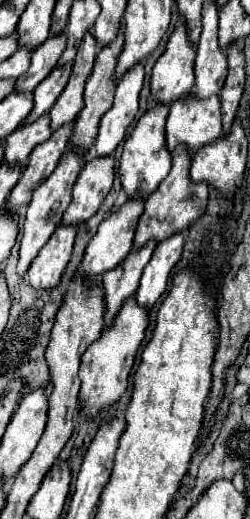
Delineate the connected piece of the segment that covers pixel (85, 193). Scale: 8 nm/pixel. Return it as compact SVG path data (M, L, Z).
M114 157L88 159L78 175L72 203L68 205L62 223L78 225L90 219L102 205L104 197L110 193L112 181L114 181Z

